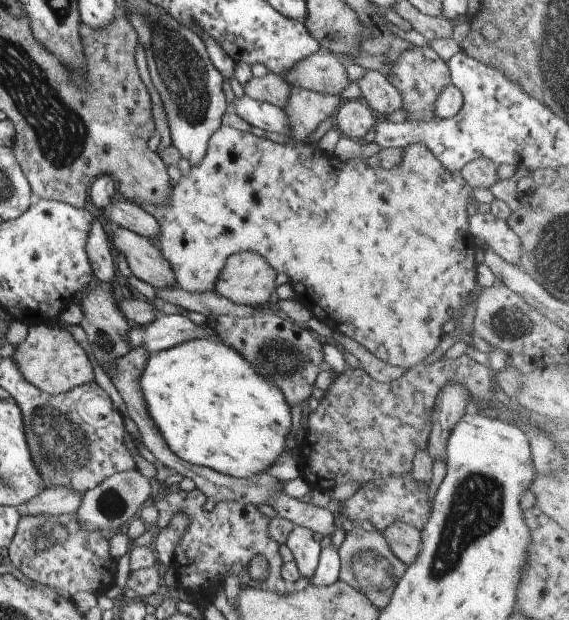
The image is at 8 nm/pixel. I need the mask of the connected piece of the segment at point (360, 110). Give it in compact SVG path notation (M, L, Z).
M345 98L337 107L334 128L341 136L353 140L363 138L374 125L374 114L361 99Z

